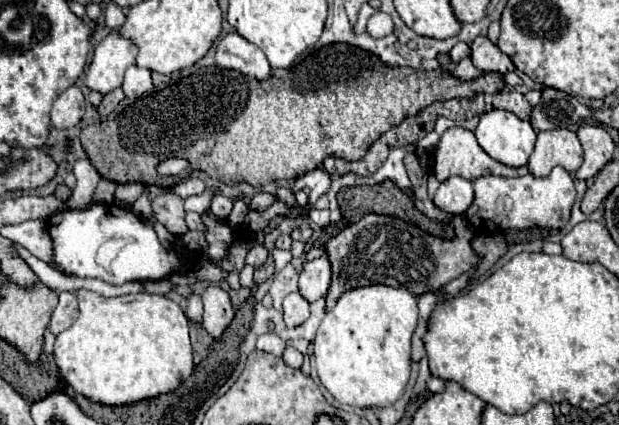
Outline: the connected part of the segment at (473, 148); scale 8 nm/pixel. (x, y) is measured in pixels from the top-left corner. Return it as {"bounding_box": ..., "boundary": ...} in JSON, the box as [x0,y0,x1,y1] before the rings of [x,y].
{"bounding_box":[435,128,529,182],"boundary":[[[449,128],[443,132],[437,148],[435,148],[435,176],[439,182],[451,178],[451,176],[461,176],[465,180],[477,180],[479,176],[485,176],[485,174],[495,174],[495,176],[525,176],[529,172],[527,166],[521,166],[521,168],[513,168],[493,160],[477,142],[475,134],[471,130],[465,130],[465,128]]]}

